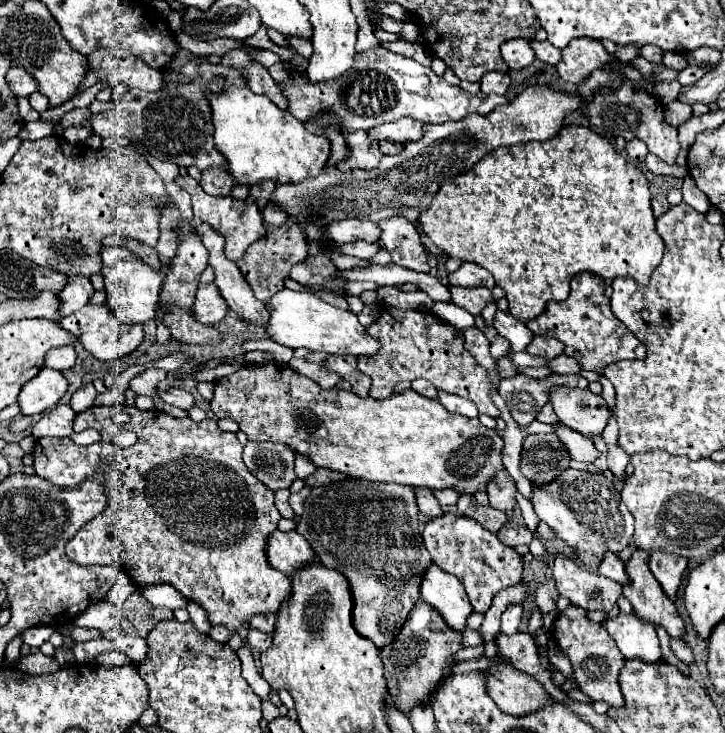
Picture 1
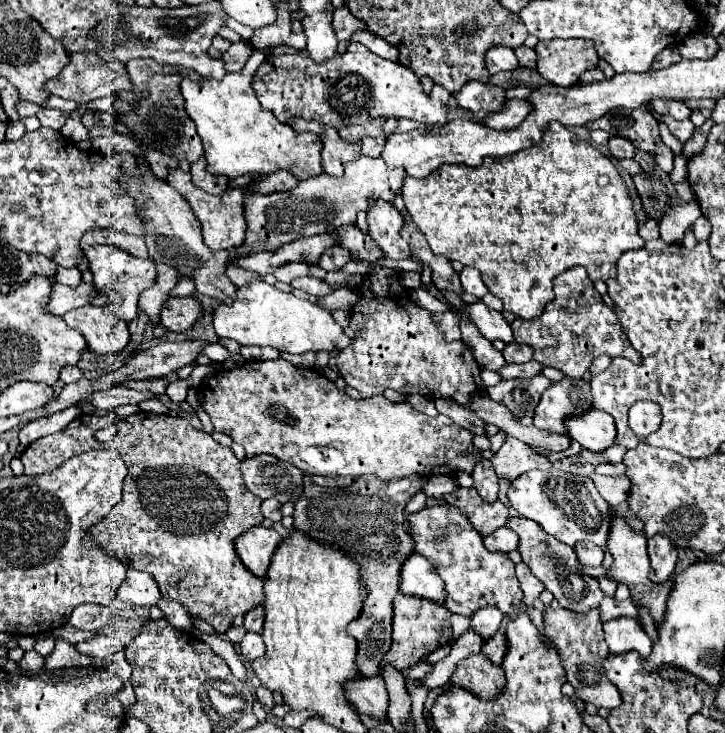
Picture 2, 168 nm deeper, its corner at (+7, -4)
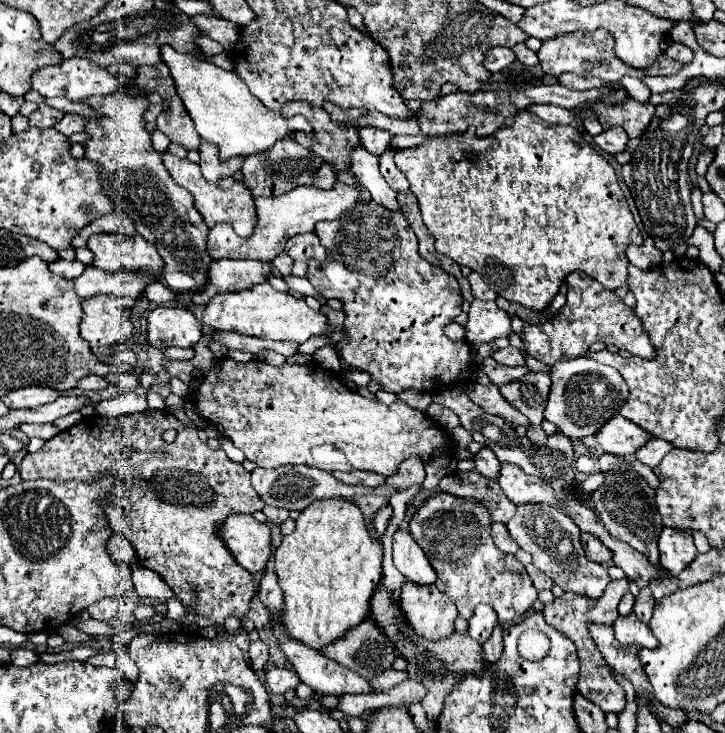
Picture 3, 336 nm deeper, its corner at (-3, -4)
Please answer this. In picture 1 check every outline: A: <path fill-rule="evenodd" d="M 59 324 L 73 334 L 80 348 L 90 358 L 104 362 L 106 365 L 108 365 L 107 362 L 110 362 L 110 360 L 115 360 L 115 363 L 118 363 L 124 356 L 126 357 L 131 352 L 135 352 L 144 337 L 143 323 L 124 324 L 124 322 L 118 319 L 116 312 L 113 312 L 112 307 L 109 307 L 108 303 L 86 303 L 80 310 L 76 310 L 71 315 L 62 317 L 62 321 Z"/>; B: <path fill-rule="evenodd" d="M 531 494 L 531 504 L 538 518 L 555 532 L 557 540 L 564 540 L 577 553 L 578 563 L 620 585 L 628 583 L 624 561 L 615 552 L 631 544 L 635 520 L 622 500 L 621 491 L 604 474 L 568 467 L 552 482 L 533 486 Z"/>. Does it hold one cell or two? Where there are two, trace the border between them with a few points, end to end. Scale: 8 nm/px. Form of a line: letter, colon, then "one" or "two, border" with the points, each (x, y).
A: one
B: two, border (614, 552), (607, 550), (602, 555), (596, 568), (597, 570)

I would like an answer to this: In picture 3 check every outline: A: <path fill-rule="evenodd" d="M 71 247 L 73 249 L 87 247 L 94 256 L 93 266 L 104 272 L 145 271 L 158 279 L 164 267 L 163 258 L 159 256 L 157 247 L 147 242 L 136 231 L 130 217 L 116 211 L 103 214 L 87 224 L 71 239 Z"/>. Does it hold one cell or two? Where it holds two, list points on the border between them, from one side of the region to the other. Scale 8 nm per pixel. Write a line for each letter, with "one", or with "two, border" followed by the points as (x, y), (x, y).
A: two, border (135, 231), (129, 234), (112, 231), (94, 233), (87, 240), (86, 246)

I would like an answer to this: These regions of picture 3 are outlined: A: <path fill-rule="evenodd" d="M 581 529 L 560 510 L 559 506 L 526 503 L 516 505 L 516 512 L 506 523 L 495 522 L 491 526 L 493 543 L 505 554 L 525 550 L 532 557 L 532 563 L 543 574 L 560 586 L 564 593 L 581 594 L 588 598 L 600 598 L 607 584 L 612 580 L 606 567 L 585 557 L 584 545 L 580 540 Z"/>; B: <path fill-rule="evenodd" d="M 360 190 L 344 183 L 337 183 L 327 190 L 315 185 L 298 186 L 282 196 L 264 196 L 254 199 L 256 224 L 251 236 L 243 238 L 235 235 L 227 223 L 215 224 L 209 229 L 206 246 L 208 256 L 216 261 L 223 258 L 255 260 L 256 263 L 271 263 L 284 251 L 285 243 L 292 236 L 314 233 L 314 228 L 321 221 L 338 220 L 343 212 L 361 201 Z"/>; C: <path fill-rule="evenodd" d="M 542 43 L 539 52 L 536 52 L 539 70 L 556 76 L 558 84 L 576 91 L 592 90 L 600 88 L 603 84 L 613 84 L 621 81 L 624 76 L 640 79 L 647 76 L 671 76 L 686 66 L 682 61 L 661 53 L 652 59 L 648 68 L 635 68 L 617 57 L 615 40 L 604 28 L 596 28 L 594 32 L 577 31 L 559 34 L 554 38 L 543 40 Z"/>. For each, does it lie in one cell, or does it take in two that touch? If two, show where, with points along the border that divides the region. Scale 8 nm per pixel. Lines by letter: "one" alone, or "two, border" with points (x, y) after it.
A: two, border (505, 523), (504, 526), (507, 533), (519, 549)
B: one
C: two, border (557, 77), (563, 72), (571, 71), (579, 75), (595, 76), (603, 83)

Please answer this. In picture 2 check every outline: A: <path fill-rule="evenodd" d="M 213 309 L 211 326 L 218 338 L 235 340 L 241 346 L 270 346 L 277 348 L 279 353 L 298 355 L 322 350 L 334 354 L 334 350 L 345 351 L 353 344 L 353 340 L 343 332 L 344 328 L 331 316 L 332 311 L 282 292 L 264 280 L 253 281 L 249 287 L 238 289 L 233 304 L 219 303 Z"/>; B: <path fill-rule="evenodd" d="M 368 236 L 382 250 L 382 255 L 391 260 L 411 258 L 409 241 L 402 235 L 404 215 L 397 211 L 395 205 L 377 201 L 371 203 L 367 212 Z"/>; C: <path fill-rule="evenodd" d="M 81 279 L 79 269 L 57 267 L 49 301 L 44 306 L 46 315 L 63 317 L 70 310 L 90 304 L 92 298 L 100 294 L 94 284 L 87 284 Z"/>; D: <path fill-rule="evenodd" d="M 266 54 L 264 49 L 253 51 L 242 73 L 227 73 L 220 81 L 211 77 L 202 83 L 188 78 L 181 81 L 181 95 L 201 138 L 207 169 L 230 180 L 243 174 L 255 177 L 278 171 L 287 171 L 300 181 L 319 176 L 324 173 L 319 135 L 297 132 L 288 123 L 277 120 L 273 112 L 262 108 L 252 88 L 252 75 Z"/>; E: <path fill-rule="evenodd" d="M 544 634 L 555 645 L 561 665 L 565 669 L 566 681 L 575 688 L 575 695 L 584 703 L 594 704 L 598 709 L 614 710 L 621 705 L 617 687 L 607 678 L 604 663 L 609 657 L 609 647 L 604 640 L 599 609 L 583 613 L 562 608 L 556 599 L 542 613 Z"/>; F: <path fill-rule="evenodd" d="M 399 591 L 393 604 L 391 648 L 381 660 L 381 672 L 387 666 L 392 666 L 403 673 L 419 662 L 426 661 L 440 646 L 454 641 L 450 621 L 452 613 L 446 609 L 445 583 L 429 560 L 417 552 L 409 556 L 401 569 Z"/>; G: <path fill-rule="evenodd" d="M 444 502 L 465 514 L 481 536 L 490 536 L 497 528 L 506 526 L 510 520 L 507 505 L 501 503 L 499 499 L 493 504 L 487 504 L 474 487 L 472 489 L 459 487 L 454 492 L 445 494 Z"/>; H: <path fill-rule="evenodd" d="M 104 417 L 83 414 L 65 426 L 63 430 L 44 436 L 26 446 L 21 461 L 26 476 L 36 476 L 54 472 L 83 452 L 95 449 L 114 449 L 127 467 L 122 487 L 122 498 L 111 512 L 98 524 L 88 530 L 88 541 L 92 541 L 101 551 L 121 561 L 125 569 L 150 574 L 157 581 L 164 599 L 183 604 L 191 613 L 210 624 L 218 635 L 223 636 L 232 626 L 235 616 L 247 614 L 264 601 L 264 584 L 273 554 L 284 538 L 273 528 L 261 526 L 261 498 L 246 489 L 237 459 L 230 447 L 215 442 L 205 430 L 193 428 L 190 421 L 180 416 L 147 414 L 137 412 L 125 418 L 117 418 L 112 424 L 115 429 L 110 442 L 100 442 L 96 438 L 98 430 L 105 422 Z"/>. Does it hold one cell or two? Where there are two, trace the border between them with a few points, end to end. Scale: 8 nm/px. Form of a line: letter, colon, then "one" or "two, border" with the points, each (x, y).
A: one
B: one
C: two, border (53, 281), (71, 287), (82, 283)
D: one
E: one
F: two, border (400, 593), (430, 599), (445, 607)
G: one
H: two, border (259, 525), (245, 531), (234, 542), (234, 546), (240, 561), (249, 570), (263, 577)

